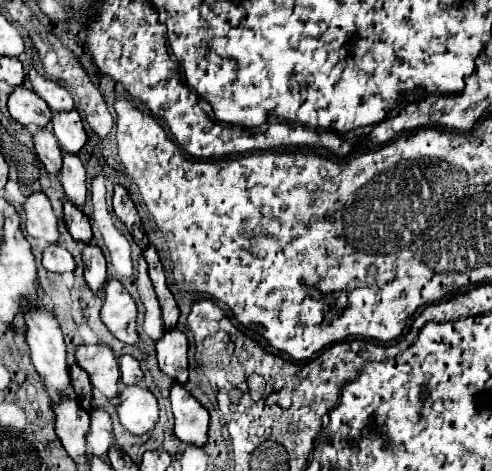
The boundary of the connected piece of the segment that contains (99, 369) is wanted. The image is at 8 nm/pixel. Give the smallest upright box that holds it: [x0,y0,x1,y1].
[75,344,119,398]

